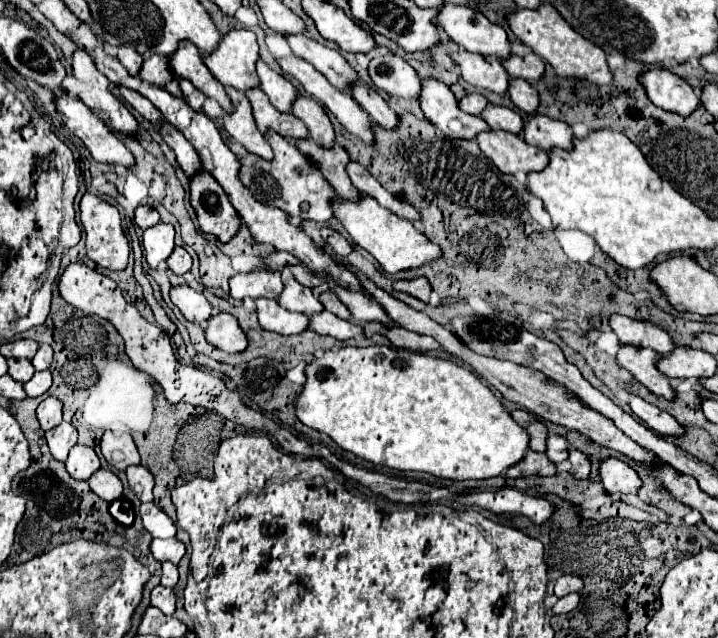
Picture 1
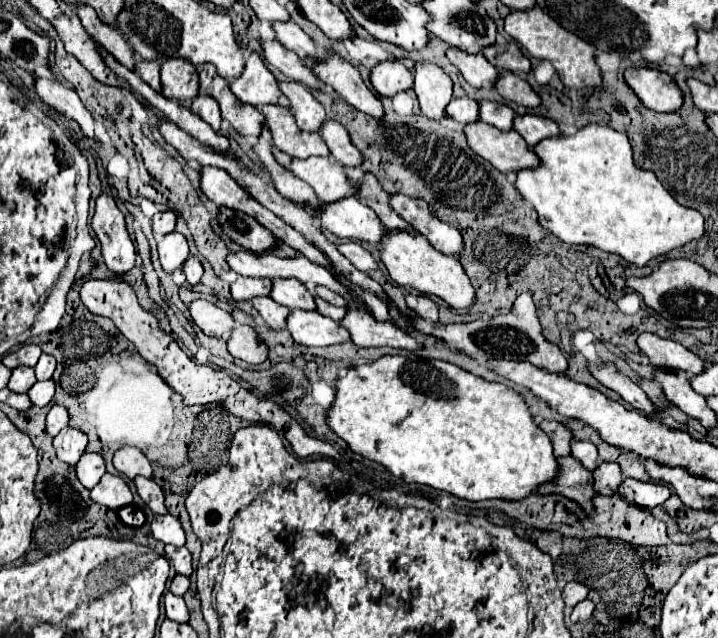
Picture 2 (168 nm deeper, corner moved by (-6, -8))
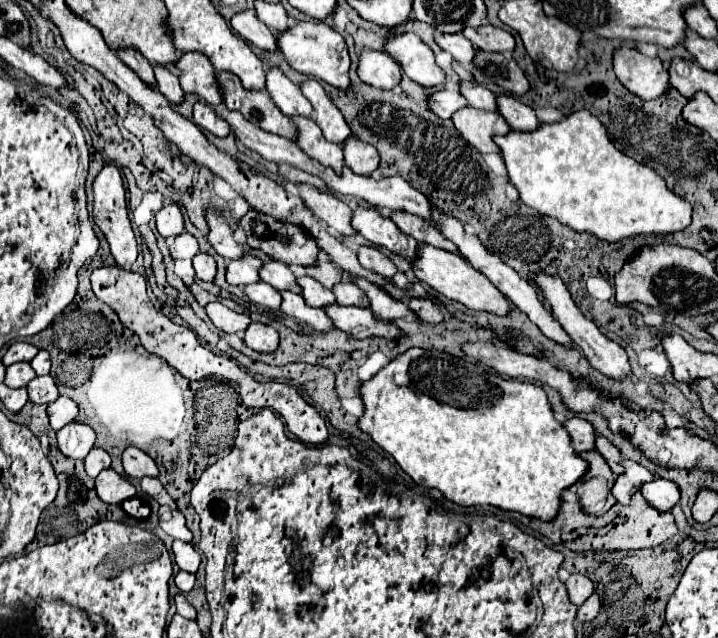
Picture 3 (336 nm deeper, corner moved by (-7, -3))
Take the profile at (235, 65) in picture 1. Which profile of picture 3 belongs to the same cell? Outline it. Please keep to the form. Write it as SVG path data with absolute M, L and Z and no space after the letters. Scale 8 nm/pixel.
M277 67L267 69L267 93L273 97L275 105L289 117L295 117L295 115L311 117L313 115L313 109L307 97Z

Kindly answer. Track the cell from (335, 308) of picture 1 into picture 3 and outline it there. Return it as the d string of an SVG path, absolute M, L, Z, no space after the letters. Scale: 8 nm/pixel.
M309 275L297 277L297 283L301 287L301 295L303 295L305 303L311 305L311 307L325 307L325 305L335 301L335 295L329 289L325 289L321 283L317 283L313 277L309 277Z

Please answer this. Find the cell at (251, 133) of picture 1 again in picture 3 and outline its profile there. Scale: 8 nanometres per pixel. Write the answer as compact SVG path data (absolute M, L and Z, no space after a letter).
M299 185L299 195L313 211L313 215L323 219L331 231L339 235L357 235L357 229L351 225L353 209L347 203L339 201L331 193L323 193L309 185Z

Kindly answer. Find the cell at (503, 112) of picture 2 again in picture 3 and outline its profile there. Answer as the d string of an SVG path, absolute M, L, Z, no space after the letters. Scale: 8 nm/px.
M459 81L459 93L467 99L467 103L471 105L471 107L475 107L475 109L485 109L485 111L497 111L497 107L495 107L495 95L487 89L487 87L483 87L483 85L479 85L479 83L475 83L475 81Z

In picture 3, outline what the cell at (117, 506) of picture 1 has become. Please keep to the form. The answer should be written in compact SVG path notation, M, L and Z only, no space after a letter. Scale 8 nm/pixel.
M137 496L125 500L122 503L122 508L127 515L136 520L146 519L151 512L150 507Z

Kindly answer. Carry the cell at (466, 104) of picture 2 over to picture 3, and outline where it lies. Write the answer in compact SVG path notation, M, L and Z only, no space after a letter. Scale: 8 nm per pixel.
M439 89L439 91L433 91L431 95L427 95L427 109L441 119L451 119L451 115L465 105L467 105L467 101L465 101L465 97L461 97L459 91Z

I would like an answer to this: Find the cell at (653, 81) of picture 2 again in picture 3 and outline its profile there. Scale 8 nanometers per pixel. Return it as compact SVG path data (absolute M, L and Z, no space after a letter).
M621 45L613 51L613 71L617 79L641 99L657 99L669 87L669 73L657 57L645 57L631 49L629 45Z

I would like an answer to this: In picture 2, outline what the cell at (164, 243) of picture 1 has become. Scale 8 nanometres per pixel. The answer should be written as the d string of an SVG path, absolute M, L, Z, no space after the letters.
M180 232L166 234L158 242L158 254L160 254L160 264L166 272L174 272L184 264L188 258L188 242Z

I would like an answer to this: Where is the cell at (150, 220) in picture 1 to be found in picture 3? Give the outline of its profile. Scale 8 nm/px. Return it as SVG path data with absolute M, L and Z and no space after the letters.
M177 205L163 207L161 211L157 211L155 219L157 219L157 229L163 237L175 237L175 235L181 235L185 231L183 215L181 215L181 209Z

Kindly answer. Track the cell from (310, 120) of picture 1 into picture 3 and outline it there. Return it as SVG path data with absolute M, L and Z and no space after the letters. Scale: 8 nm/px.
M351 137L343 145L345 151L345 165L353 169L357 175L367 175L371 177L379 169L379 153L373 145Z

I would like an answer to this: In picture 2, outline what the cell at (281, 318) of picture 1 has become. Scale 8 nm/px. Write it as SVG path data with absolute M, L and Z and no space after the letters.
M270 296L264 298L254 298L252 300L254 308L260 312L260 316L264 318L264 322L268 324L270 330L282 330L286 326L286 318L290 314L290 310L286 306L280 306L278 302L274 302Z

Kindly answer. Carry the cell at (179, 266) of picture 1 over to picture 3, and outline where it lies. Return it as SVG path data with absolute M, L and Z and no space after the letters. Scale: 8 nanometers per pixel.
M207 253L195 255L193 267L195 267L195 273L197 273L199 279L203 279L203 281L213 281L215 279L217 263L215 263L215 259L211 255L207 255Z

